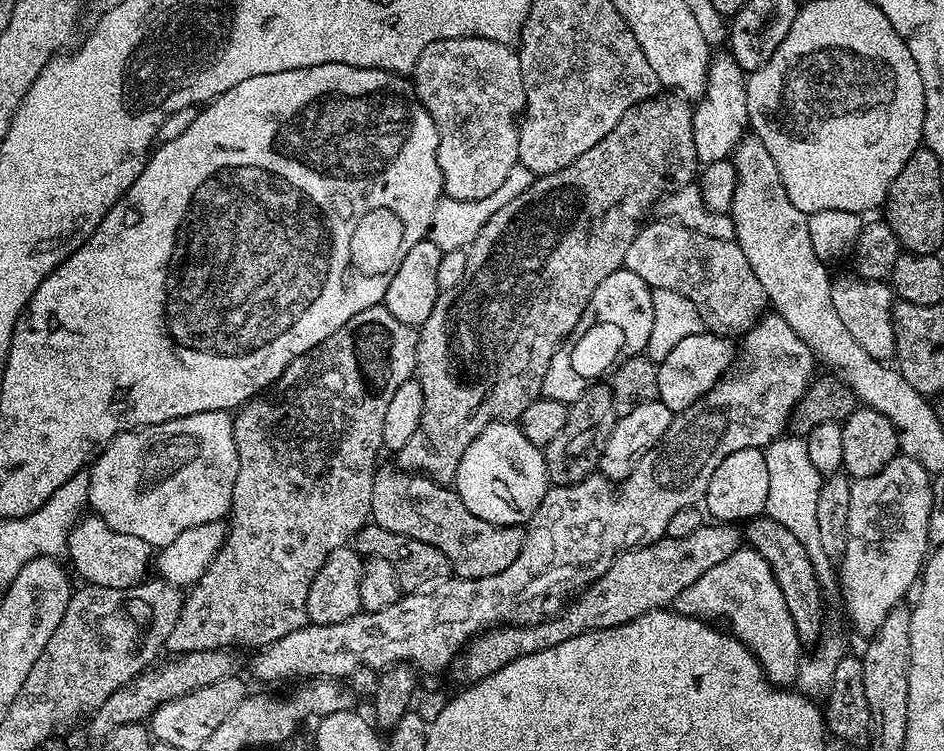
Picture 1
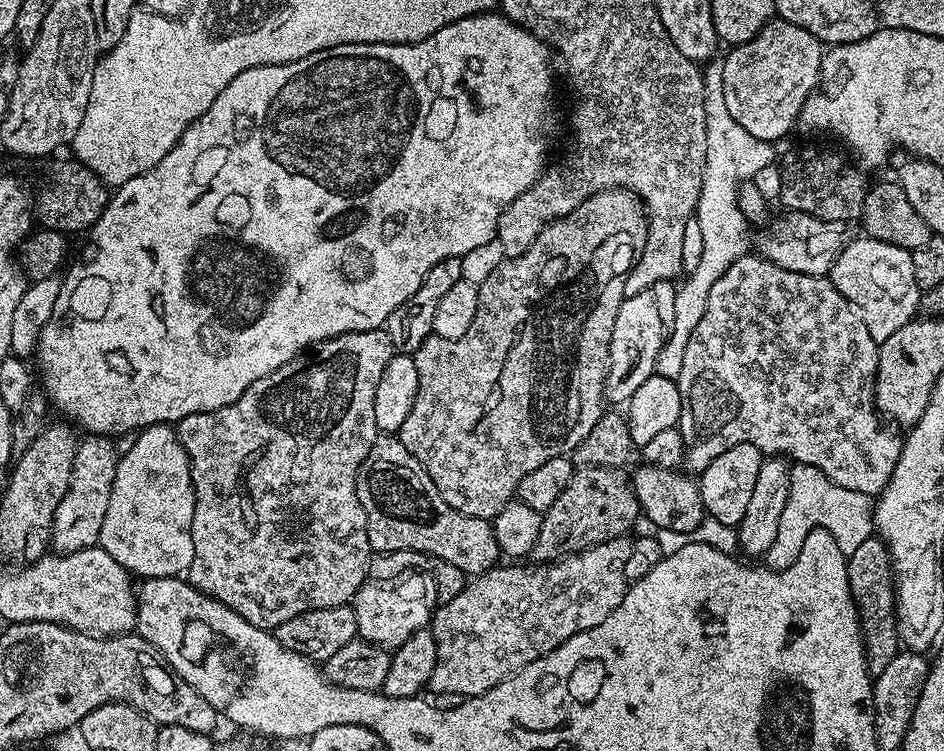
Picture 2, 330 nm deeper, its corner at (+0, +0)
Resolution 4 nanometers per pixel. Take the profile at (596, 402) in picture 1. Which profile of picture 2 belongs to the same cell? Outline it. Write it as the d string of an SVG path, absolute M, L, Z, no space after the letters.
M604 464L595 468L577 467L566 490L541 515L538 542L531 550L531 559L537 564L551 564L595 544L627 537L641 516L640 503L627 471L607 468Z

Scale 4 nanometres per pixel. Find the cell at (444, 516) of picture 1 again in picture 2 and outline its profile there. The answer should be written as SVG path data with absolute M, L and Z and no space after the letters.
M377 435L356 475L356 489L362 510L366 510L366 530L373 553L423 552L425 557L458 566L468 578L497 567L496 559L501 559L502 553L491 523L446 506L438 486L434 486L418 458L402 446L399 435Z

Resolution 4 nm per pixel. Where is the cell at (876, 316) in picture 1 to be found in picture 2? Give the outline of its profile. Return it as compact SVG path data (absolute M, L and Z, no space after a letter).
M867 234L857 235L838 254L830 273L832 285L856 307L856 313L866 322L866 330L870 330L870 338L880 345L890 338L890 334L902 330L912 320L917 319L922 290L918 282L914 282L914 262L911 251L902 246L890 246L890 242L876 240Z

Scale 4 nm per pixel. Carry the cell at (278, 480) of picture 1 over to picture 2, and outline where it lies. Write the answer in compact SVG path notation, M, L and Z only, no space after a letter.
M384 328L344 332L341 336L323 340L321 344L300 353L290 362L278 366L278 370L266 374L266 378L258 378L258 382L247 388L246 394L242 394L238 402L230 402L230 406L222 406L209 412L190 414L175 425L176 434L180 437L192 467L192 485L196 491L192 523L194 558L186 573L189 584L234 610L234 614L246 618L246 622L269 630L282 626L282 622L287 622L290 618L298 618L298 614L303 612L351 605L355 601L356 592L369 579L368 561L373 555L366 530L366 510L362 510L362 502L356 489L356 475L378 435L374 422L374 390L378 390L378 382L382 382L386 362L390 362L393 354L392 343Z

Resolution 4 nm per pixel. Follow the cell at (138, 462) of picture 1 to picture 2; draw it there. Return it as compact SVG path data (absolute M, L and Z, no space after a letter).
M155 424L135 433L132 445L123 449L116 461L114 486L110 490L110 502L106 505L106 519L102 521L102 534L99 547L114 558L133 577L162 578L163 576L179 577L187 573L194 558L194 502L196 491L192 485L192 467L186 450L177 436L175 427L166 424Z

